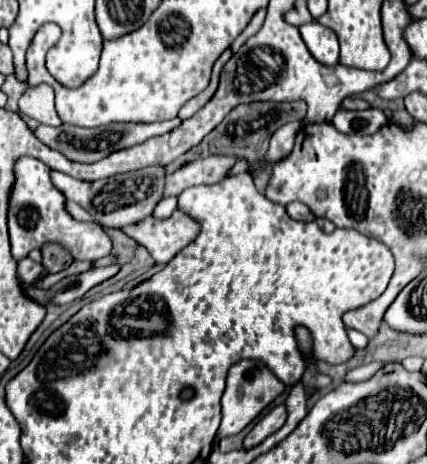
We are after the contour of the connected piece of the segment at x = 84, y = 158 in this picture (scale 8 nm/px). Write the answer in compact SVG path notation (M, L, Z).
M179 118L173 120L165 120L165 122L151 122L151 124L107 124L103 128L79 128L79 126L71 126L71 124L61 124L57 128L53 126L39 126L35 130L35 136L39 140L43 140L49 148L55 148L59 152L63 152L69 160L75 162L97 162L105 156L109 156L111 152L141 144L153 136L161 136L165 132L171 132L173 128L177 128L181 124Z

